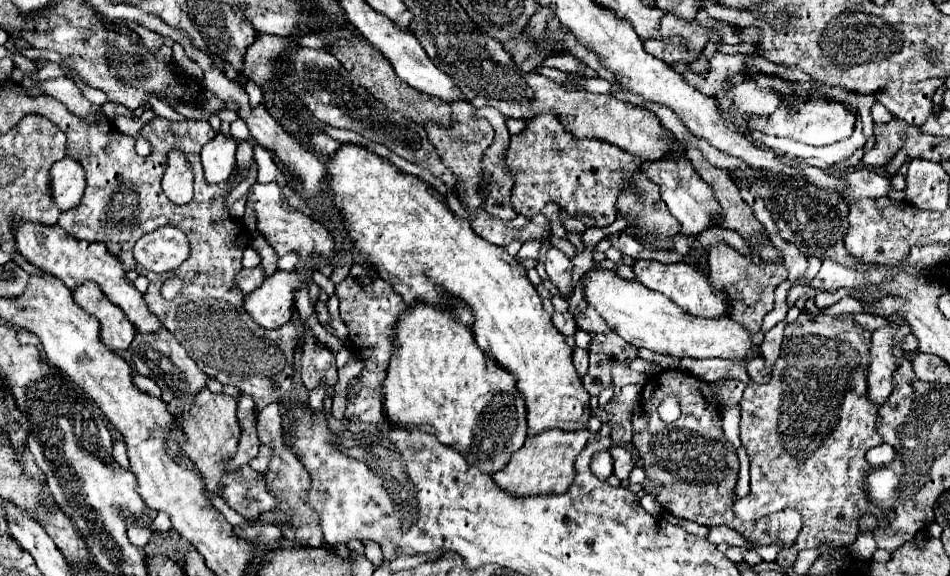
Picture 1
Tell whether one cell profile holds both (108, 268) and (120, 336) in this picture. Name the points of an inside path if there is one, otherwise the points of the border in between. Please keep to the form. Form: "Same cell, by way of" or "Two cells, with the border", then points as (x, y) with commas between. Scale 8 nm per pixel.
Two cells, with the border (73, 290), (87, 282), (97, 283), (102, 293), (114, 305), (117, 305), (124, 311), (128, 319), (136, 327), (137, 332)

